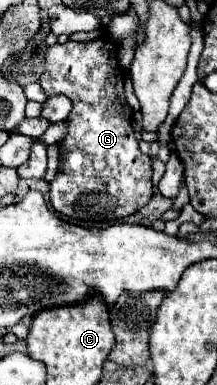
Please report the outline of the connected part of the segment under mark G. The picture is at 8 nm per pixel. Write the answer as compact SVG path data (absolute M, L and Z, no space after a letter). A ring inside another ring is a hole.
M100 34L92 42L72 42L54 44L46 50L44 74L38 84L44 88L46 96L64 94L72 100L72 112L66 118L68 132L58 142L60 166L56 178L50 182L50 204L56 212L88 222L110 222L138 212L152 198L152 158L144 156L134 138L130 126L132 114L124 96L126 72L118 64L118 42L108 34Z

